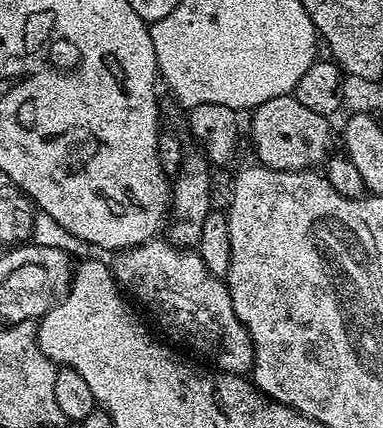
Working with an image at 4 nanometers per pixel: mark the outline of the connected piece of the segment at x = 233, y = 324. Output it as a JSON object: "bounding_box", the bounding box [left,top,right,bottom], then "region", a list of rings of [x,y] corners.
{"bounding_box":[109,237,254,375],"region":[[[156,237],[137,246],[120,248],[110,258],[109,266],[115,282],[145,307],[169,336],[165,337],[170,344],[210,357],[210,364],[227,374],[245,375],[254,368],[252,339],[233,309],[226,282],[212,274],[196,252],[182,251],[168,240]]]}

